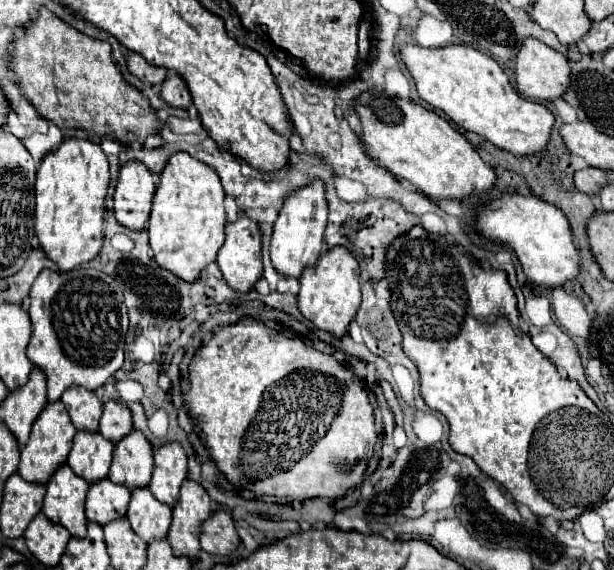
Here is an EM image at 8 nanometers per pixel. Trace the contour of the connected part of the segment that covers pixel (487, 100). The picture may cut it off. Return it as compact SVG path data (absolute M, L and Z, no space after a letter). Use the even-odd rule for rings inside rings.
M407 44L401 48L401 58L415 80L419 96L433 108L443 110L457 126L487 138L491 144L495 144L515 156L539 156L547 150L549 134L555 126L553 112L543 104L521 100L521 94L509 84L505 72L501 70L501 66L495 60L489 58L489 54L483 54L469 46L447 46L447 48L431 50L431 48Z

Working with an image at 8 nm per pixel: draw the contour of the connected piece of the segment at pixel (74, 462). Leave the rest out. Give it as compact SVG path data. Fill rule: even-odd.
M77 430L67 462L75 474L83 476L91 484L95 482L95 478L107 476L111 454L113 442L103 438L103 434L91 430Z

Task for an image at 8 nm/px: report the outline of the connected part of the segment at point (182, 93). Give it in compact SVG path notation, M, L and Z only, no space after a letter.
M169 74L165 78L163 88L161 88L161 98L169 106L175 106L175 108L189 108L193 104L191 92L179 74Z

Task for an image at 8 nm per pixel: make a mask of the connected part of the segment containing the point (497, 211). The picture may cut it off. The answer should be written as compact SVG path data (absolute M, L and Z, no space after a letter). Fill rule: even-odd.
M505 194L501 200L481 208L477 212L475 224L485 238L507 244L521 260L525 276L533 284L543 286L545 290L565 286L567 282L573 282L579 276L581 258L573 242L571 224L557 206L551 206L535 196Z

